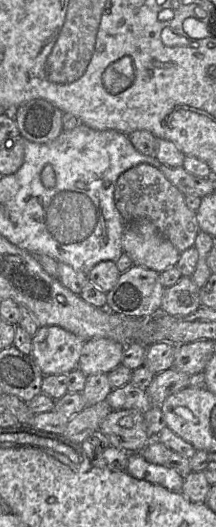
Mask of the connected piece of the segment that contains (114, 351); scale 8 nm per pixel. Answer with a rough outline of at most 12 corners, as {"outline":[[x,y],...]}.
{"outline":[[109,338],[85,341],[76,369],[110,372],[125,345]]}

